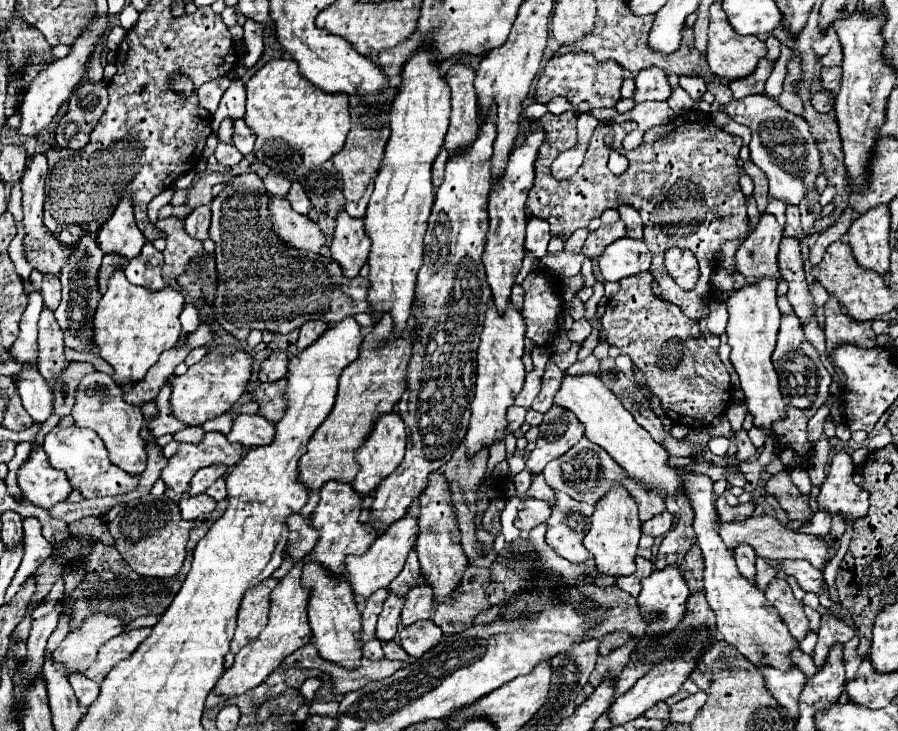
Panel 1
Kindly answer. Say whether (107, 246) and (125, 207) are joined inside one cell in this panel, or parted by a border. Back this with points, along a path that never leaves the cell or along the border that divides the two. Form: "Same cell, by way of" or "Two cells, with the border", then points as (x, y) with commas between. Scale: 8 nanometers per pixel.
Same cell, by way of (118, 221)

